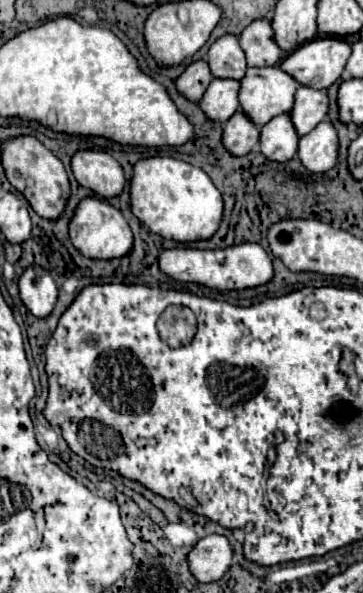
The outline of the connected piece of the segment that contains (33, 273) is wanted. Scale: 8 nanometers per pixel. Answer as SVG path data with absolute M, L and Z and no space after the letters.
M38 265L28 267L20 275L18 287L20 287L20 297L32 315L48 317L52 313L58 299L58 285L46 269Z

